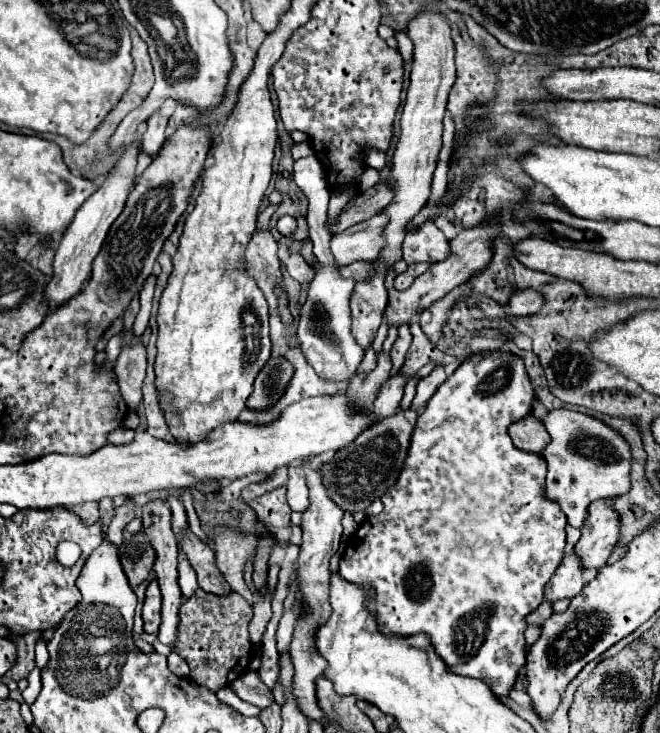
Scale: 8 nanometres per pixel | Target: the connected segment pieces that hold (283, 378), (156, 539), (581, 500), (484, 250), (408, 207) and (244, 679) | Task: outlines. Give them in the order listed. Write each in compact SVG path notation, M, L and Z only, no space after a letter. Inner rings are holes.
M286 358L268 360L266 366L256 376L254 392L248 398L248 408L260 410L260 408L272 406L284 392L286 384L290 382L292 372L294 372L294 368Z
M154 500L150 504L146 504L142 508L142 522L144 522L144 532L150 538L154 550L156 550L156 564L154 564L154 572L156 578L160 582L160 590L162 590L162 624L160 624L160 632L158 632L158 640L162 644L174 646L176 638L178 638L178 608L182 604L182 592L178 586L178 572L176 572L176 564L178 564L178 540L170 530L170 508L166 502L162 500Z
M552 410L542 422L552 436L550 444L542 452L548 464L546 496L560 504L570 526L580 528L592 500L614 498L630 490L630 448L618 432L576 410Z
M476 228L476 230L462 232L460 236L450 240L450 258L432 264L430 270L420 274L408 290L398 292L394 288L388 288L388 306L384 312L388 326L400 326L400 322L410 322L410 318L418 318L420 312L424 312L424 308L428 308L436 300L444 298L452 288L464 284L474 272L482 270L492 258L490 242L494 240L494 234L498 234L494 228L484 228L484 230Z
M426 8L420 12L408 26L408 38L414 44L414 62L410 72L410 86L406 90L406 104L400 118L400 136L396 142L396 150L392 154L392 164L388 172L388 184L394 190L392 202L384 208L388 216L388 224L382 230L384 248L378 258L372 262L352 262L347 266L338 266L344 278L354 282L366 282L376 274L378 264L386 266L386 274L394 270L394 264L402 260L402 242L406 236L406 226L418 210L428 202L432 174L438 162L438 152L442 148L442 118L446 112L448 92L456 80L454 68L454 42L450 36L450 26L442 18L436 8Z
M248 670L242 676L238 676L236 680L232 680L228 684L242 700L258 706L258 708L266 708L274 702L272 698L272 690L260 682L256 670Z

